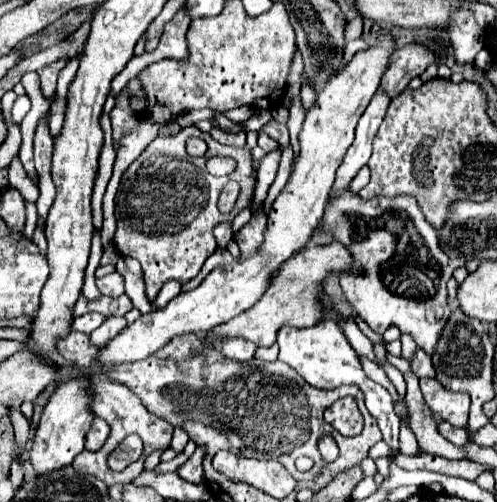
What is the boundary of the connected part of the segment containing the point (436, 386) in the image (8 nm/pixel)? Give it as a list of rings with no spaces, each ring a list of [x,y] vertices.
[[[422,378],[420,388],[434,416],[450,422],[456,428],[468,430],[468,410],[470,410],[468,394],[448,392],[436,378]]]

